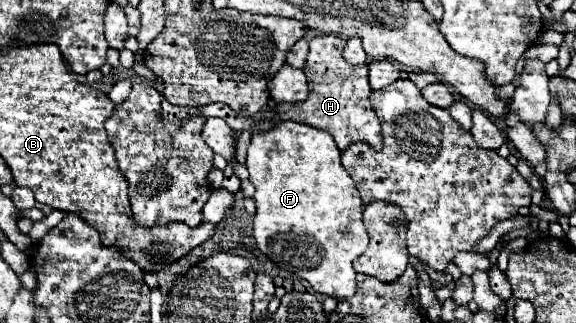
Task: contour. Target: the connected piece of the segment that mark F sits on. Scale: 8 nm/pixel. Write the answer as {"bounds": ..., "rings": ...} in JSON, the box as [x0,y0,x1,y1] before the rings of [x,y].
{"bounds":[248,121,368,299],"rings":[[[282,121],[272,131],[252,137],[248,147],[248,173],[256,187],[256,215],[254,215],[254,239],[258,249],[268,255],[278,267],[308,281],[316,293],[344,299],[356,291],[356,271],[352,261],[360,257],[368,247],[368,233],[362,225],[364,205],[354,187],[352,177],[340,163],[340,151],[322,129],[300,125],[294,121]]]}

